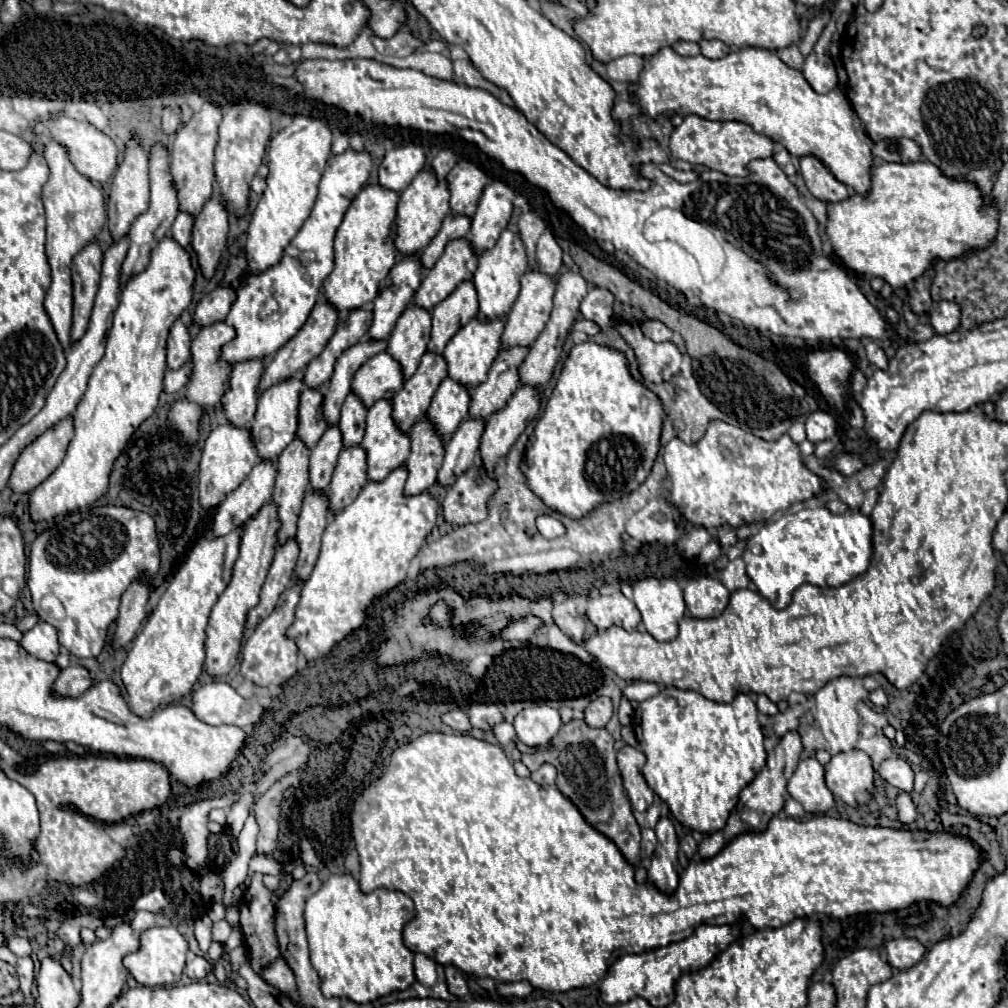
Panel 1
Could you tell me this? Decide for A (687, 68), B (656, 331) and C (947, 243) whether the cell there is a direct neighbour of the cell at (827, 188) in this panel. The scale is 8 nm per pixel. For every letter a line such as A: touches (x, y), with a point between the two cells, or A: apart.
A: touches (828, 169)
B: apart
C: touches (839, 200)

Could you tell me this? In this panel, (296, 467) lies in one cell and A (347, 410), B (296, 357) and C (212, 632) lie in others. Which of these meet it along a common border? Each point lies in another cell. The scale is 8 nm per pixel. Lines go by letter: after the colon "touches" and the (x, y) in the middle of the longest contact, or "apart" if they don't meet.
A: apart
B: apart
C: touches (278, 522)

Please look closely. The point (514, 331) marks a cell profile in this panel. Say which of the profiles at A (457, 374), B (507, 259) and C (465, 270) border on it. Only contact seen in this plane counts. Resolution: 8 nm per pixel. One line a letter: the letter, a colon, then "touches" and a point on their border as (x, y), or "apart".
A: touches (501, 334)
B: touches (517, 294)
C: apart

